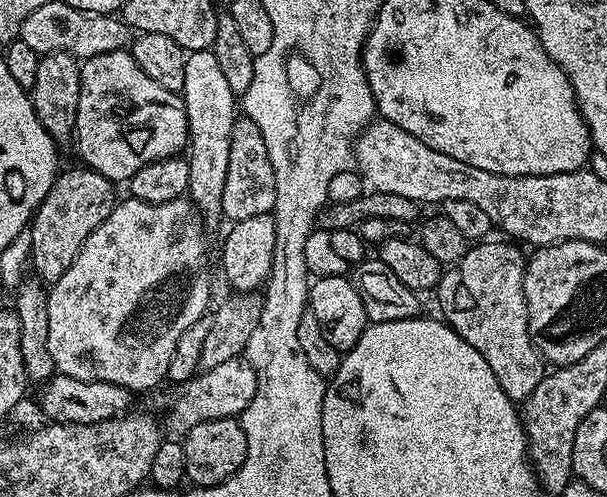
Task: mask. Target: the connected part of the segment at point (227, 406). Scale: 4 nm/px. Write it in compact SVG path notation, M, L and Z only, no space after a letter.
M239 356L219 364L211 370L202 370L189 382L181 383L178 395L174 398L174 411L170 414L170 426L179 432L191 430L196 424L221 418L238 418L252 404L256 396L258 377L245 357Z

